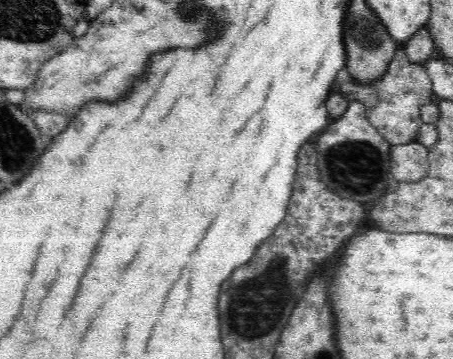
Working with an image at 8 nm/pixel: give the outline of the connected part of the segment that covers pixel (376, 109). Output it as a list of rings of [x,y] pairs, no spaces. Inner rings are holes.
[[[403,46],[396,51],[391,63],[378,80],[370,84],[361,84],[350,78],[339,85],[339,94],[353,102],[363,103],[367,110],[367,119],[373,124],[378,132],[393,146],[411,143],[417,139],[419,127],[424,121],[420,116],[420,107],[432,102],[434,95],[432,81],[426,68],[419,63],[412,63],[407,58]]]

